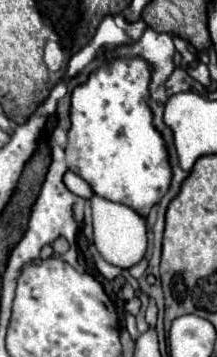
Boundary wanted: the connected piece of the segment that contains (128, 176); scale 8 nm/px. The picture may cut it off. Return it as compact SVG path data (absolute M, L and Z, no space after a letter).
M117 59L105 63L95 71L85 85L79 85L71 95L71 129L65 161L73 173L83 177L95 195L133 207L139 215L147 215L149 209L165 195L171 183L171 167L167 161L165 141L153 127L153 115L147 105L149 99L149 67L143 59Z

